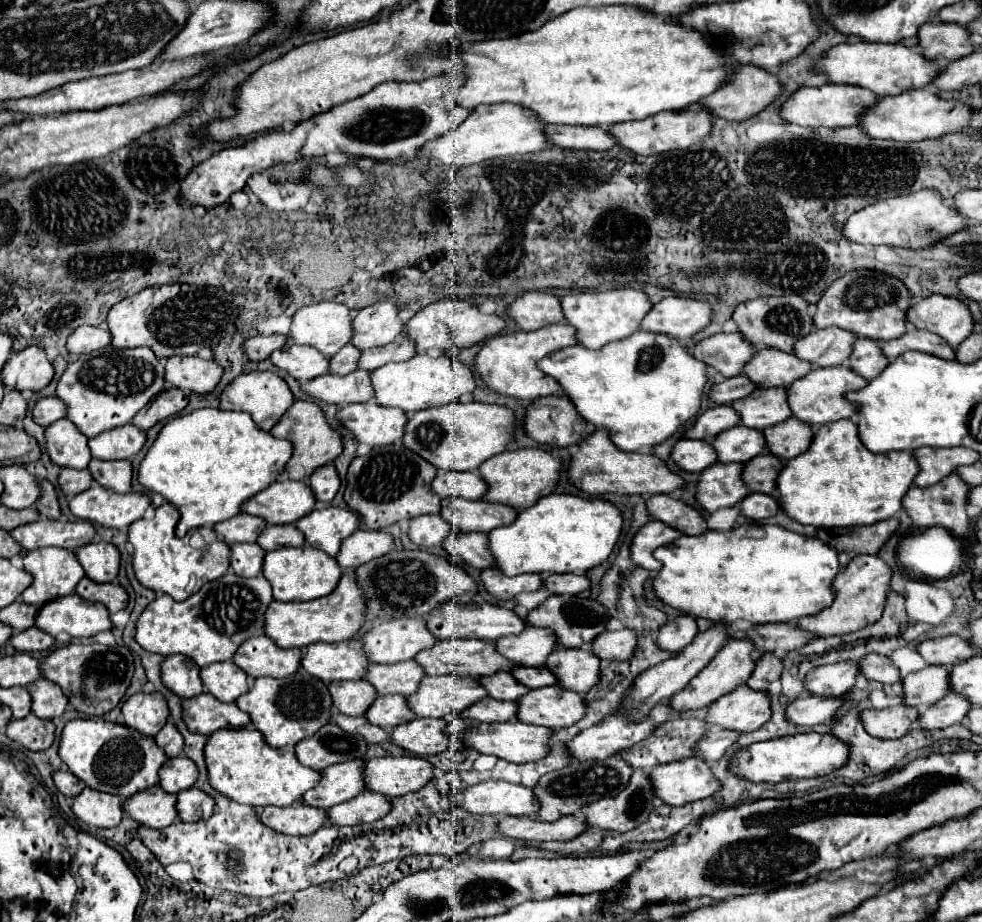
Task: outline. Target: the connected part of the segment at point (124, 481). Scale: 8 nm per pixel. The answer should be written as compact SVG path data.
M92 459L88 469L92 477L106 489L116 493L132 491L132 463L130 461L98 461Z

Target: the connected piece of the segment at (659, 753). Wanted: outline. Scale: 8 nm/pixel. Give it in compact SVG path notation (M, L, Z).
M680 717L680 719L670 719L664 725L660 725L656 729L656 733L652 733L652 737L636 743L630 749L624 749L620 755L624 757L624 761L628 761L632 767L640 767L640 769L648 769L652 771L652 767L662 765L662 763L672 763L672 761L680 761L686 757L696 755L696 745L698 741L708 733L708 723L704 719L694 719L694 717Z

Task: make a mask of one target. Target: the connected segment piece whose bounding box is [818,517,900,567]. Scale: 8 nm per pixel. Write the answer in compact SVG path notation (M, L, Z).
M892 517L888 521L878 521L876 525L866 525L866 527L826 529L820 531L818 537L838 551L840 565L846 567L856 555L862 553L876 555L882 549L882 545L890 539L890 535L898 529L898 525L900 521Z

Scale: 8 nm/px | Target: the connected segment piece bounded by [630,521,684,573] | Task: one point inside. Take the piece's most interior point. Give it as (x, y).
(653, 534)

